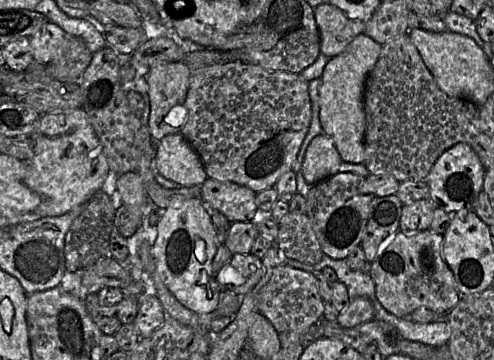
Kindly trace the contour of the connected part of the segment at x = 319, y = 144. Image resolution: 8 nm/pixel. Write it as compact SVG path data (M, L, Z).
M322 134L308 145L301 173L308 184L315 185L339 173L342 162L333 140Z

